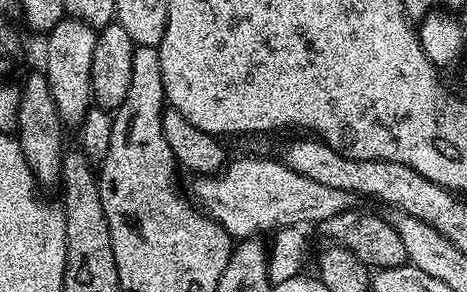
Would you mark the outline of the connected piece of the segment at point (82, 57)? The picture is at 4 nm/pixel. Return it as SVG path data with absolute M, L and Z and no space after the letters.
M65 16L46 33L48 45L44 48L42 71L48 79L50 94L54 94L54 106L58 106L58 118L61 125L78 126L86 118L88 109L93 107L92 99L92 63L97 29L86 22Z

